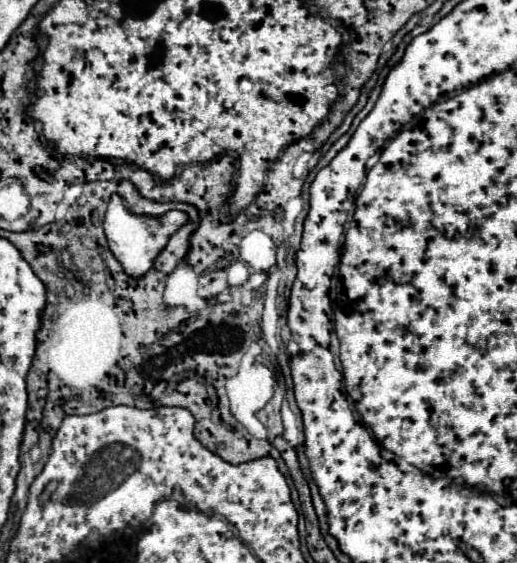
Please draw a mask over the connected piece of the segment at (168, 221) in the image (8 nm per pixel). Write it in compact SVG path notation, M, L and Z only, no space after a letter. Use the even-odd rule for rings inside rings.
M113 194L107 206L107 216L103 222L105 228L105 236L107 236L107 246L113 252L113 256L119 260L119 264L123 266L125 274L139 280L143 278L143 274L147 274L147 270L153 266L155 258L161 254L161 250L167 246L169 238L189 222L189 216L181 210L169 210L163 216L143 216L143 214L133 214L127 204L123 202L123 198L119 194Z

